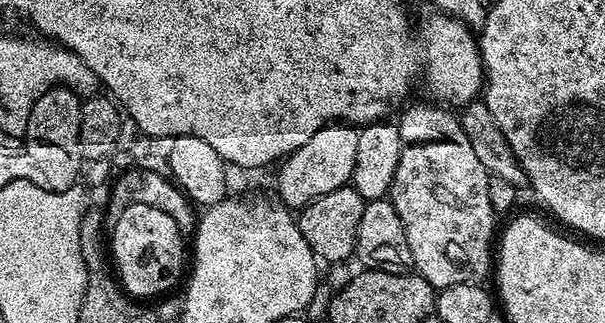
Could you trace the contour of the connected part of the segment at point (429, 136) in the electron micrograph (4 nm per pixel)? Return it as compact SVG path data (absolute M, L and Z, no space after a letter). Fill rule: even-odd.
M426 102L404 106L403 116L397 119L397 130L401 133L401 161L397 161L389 198L393 209L397 209L397 217L401 217L405 241L409 241L414 274L425 277L425 281L437 289L466 283L482 284L483 278L493 271L493 240L497 235L497 216L489 205L491 176L485 165L481 165L477 153L473 153L473 145L469 145L469 137L465 137L459 115L446 106Z

